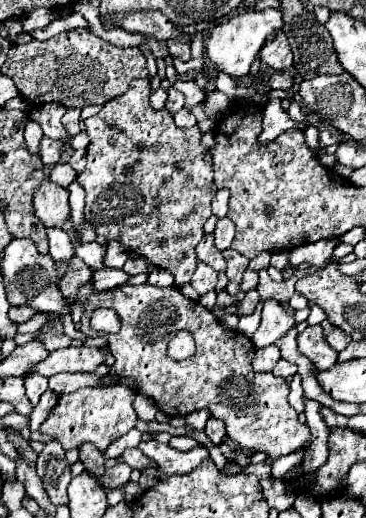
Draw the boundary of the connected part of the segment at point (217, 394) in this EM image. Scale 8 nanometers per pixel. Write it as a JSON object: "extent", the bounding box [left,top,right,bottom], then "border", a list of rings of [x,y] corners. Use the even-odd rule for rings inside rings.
{"extent":[76,279,312,457],"border":[[[92,279],[78,287],[76,303],[84,303],[82,327],[86,337],[106,337],[108,349],[114,355],[110,373],[134,377],[140,383],[138,393],[156,401],[166,415],[188,415],[208,407],[212,417],[226,423],[226,435],[242,449],[264,451],[270,457],[280,457],[310,443],[312,435],[306,425],[296,419],[296,411],[288,403],[290,387],[286,379],[272,373],[256,373],[252,359],[254,343],[240,331],[224,327],[212,311],[180,293],[178,287],[156,285],[120,285],[108,291],[94,291]],[[98,307],[114,309],[120,319],[118,333],[100,333],[90,327],[90,317]],[[178,331],[190,331],[196,343],[196,353],[186,361],[168,357],[168,342]]]}

